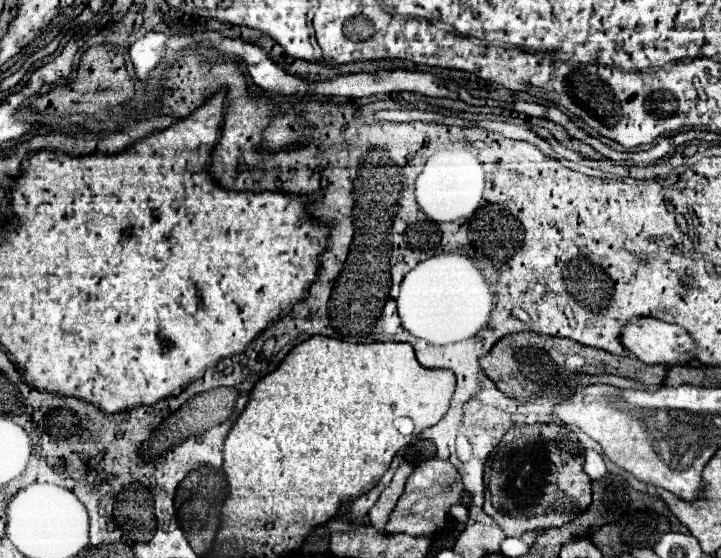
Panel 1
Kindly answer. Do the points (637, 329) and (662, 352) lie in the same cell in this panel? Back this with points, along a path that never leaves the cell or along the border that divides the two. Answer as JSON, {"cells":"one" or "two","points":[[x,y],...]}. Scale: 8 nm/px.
{"cells":"one","points":[[650,340]]}

